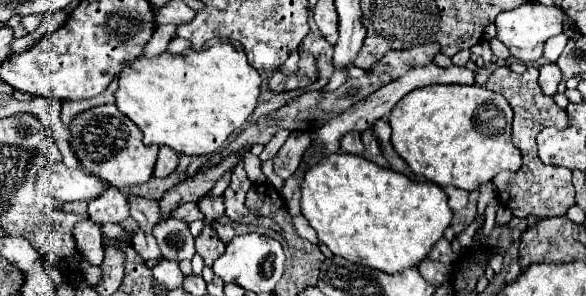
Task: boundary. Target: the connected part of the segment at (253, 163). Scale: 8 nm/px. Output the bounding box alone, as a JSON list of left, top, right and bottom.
[243,152,265,182]

